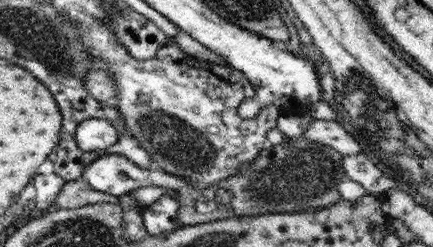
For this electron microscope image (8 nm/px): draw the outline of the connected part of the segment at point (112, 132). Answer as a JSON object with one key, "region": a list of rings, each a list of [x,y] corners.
{"region":[[[93,118],[84,120],[77,128],[76,139],[83,152],[93,154],[94,151],[103,152],[105,148],[113,146],[121,139],[121,133],[114,120]]]}

